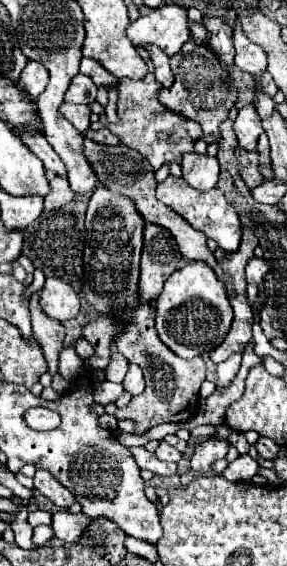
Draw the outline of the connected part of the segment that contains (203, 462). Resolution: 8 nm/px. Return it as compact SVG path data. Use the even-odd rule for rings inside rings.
M205 440L201 444L195 446L195 454L191 458L191 466L193 470L201 472L201 474L209 474L213 472L211 466L215 460L225 458L229 444L225 440Z

